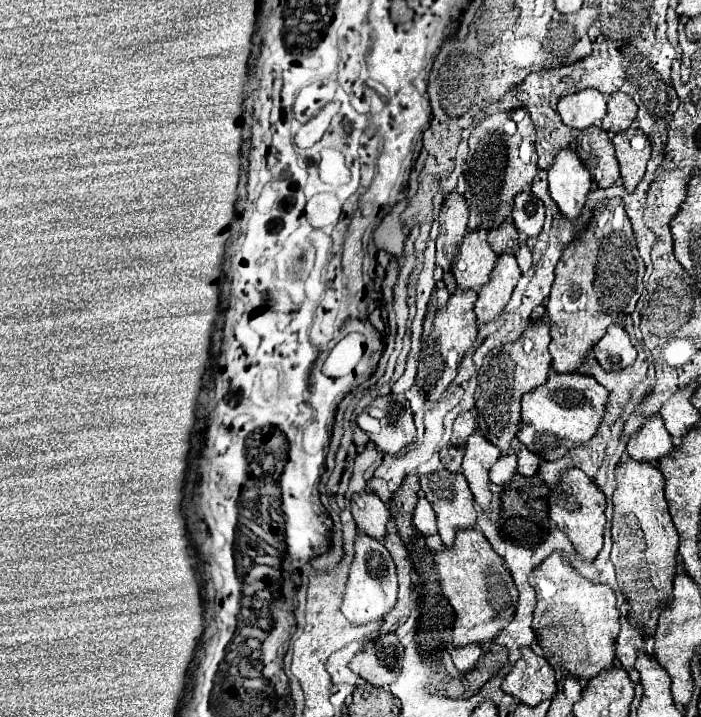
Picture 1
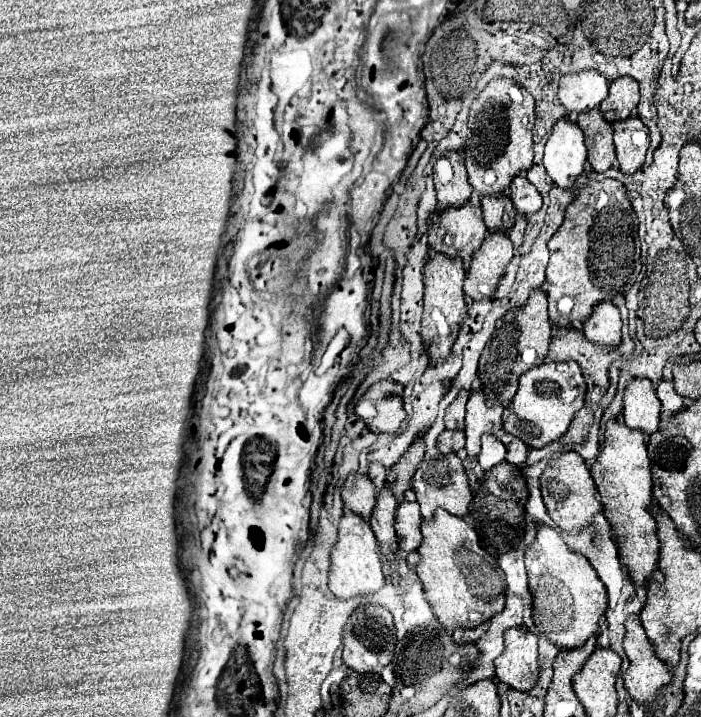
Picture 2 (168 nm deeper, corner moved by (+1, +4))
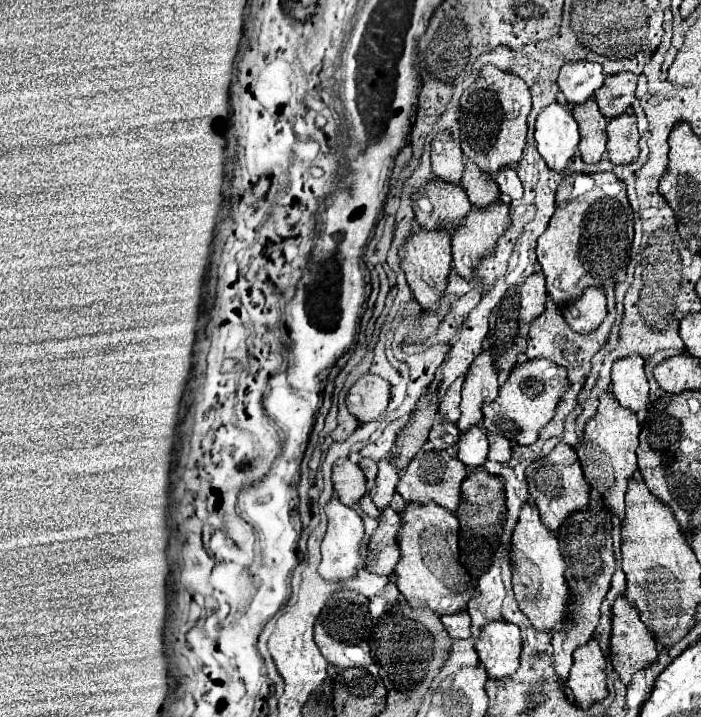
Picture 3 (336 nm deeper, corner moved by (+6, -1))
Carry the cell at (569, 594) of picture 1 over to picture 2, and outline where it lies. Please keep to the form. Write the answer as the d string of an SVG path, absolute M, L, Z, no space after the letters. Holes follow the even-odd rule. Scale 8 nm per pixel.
M543 523L537 525L535 541L525 551L525 569L529 575L529 591L533 595L533 621L537 631L545 633L551 643L563 649L581 647L591 635L599 633L599 621L607 609L607 589L599 579L597 571L591 567L591 563L581 553L567 547L561 535L553 527Z

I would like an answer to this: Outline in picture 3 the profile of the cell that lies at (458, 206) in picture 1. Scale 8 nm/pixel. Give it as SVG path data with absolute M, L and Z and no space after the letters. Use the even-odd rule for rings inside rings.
M438 134L432 140L432 174L434 178L446 180L454 186L460 186L464 174L464 160L460 146L452 140L450 134Z

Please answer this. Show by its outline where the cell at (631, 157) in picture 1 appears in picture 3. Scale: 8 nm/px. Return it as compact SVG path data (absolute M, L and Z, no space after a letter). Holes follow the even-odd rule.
M622 114L608 124L608 156L612 164L630 164L638 160L638 128L634 114Z

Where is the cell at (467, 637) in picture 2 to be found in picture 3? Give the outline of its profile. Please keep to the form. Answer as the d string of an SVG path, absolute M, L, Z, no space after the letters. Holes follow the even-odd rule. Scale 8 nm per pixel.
M458 612L454 616L442 616L442 624L446 626L448 634L456 640L466 640L466 638L472 638L472 622L470 622L470 616L466 612Z

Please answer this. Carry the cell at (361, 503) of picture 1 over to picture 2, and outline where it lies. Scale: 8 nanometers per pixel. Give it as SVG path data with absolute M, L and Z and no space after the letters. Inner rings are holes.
M349 473L341 487L341 497L343 497L345 507L349 507L349 511L361 515L363 519L367 519L373 513L375 487L367 475Z

